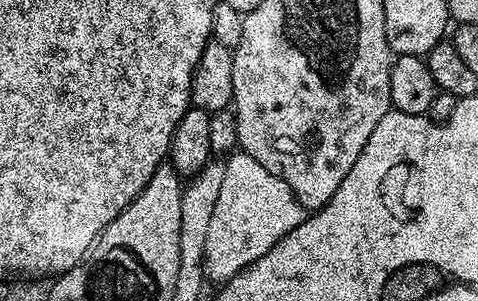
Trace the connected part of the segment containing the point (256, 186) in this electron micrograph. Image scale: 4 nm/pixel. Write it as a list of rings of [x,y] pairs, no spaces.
[[[232,152],[227,155],[224,162],[224,175],[222,176],[222,192],[218,192],[218,204],[214,204],[214,213],[210,219],[210,229],[206,235],[206,252],[204,253],[204,277],[209,283],[223,284],[238,272],[242,272],[251,262],[266,256],[282,236],[294,232],[298,224],[304,221],[306,211],[294,192],[282,179],[274,176],[254,156],[243,152]]]

